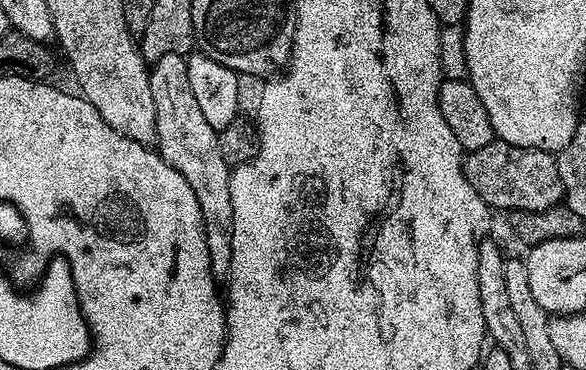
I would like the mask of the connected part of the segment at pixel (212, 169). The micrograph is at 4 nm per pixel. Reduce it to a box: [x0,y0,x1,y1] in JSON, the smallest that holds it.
[149,52,232,278]

